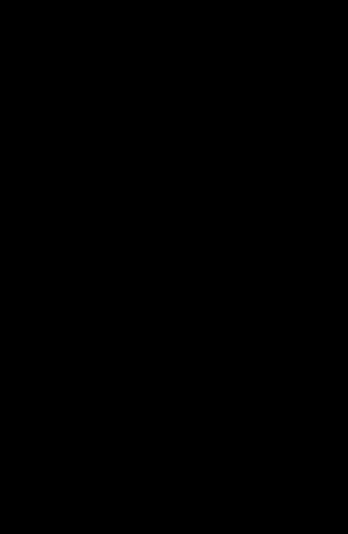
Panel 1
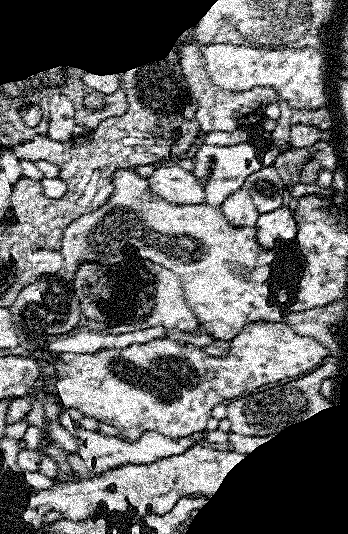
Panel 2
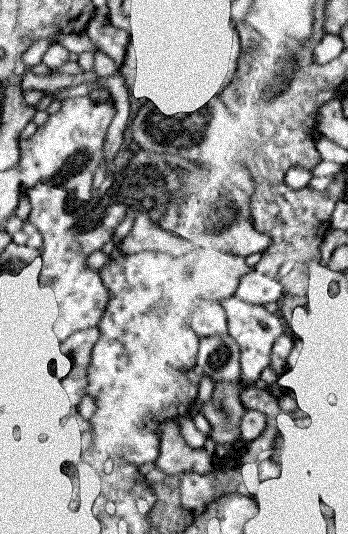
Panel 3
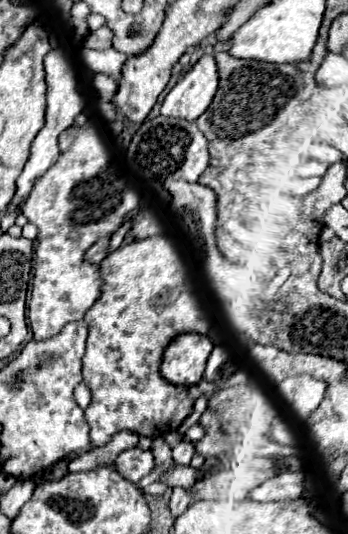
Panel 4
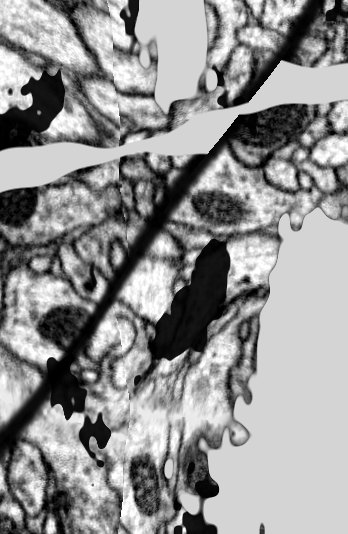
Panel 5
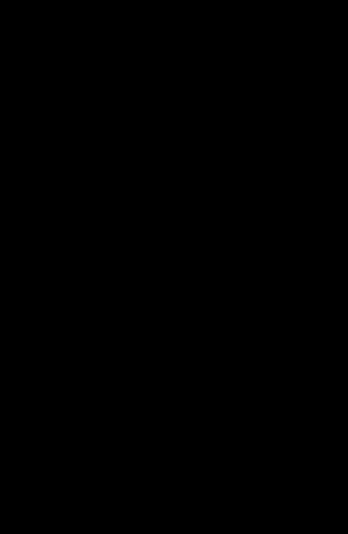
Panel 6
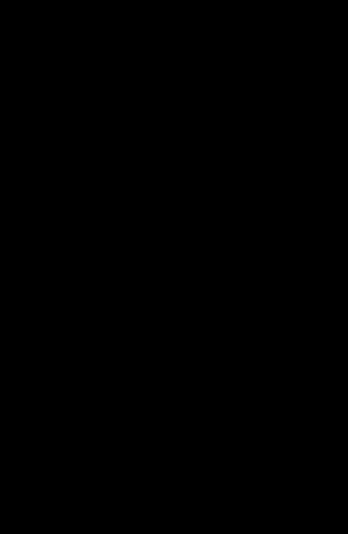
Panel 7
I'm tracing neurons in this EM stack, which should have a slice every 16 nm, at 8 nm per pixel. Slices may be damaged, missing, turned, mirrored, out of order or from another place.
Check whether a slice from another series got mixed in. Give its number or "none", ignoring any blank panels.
5

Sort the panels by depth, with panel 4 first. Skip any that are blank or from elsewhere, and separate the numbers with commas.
4, 2, 3

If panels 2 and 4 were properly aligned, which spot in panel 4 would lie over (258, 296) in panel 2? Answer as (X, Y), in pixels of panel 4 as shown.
(126, 306)

